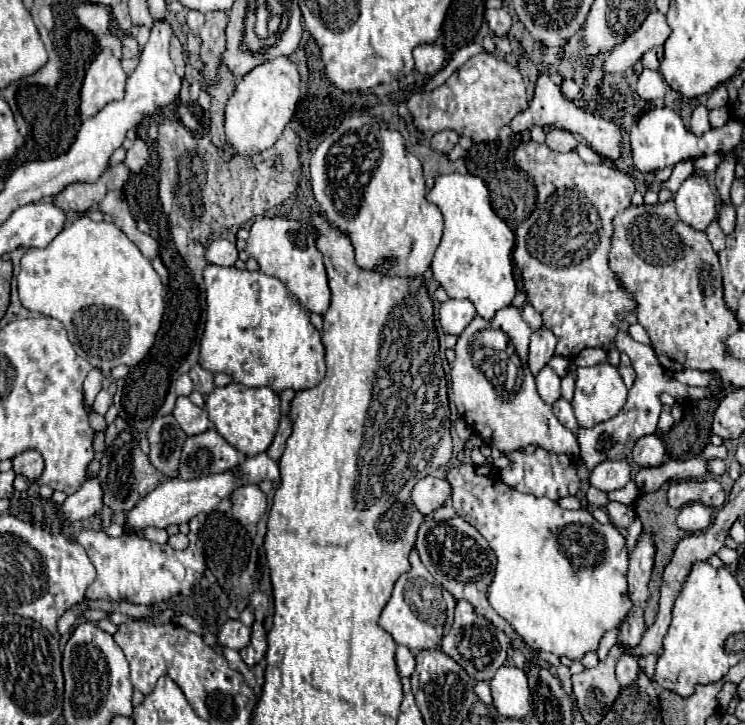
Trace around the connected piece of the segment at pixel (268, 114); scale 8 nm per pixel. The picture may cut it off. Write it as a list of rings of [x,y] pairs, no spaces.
[[[278,56],[252,68],[236,86],[226,106],[226,138],[232,154],[262,152],[280,138],[300,100],[300,74],[288,56]]]

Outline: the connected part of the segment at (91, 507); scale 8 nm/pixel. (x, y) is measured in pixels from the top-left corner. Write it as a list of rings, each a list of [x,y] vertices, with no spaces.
[[[98,478],[86,480],[78,492],[70,494],[66,498],[66,502],[62,504],[62,514],[74,522],[74,520],[84,520],[94,516],[96,512],[100,512],[102,508],[102,488]]]

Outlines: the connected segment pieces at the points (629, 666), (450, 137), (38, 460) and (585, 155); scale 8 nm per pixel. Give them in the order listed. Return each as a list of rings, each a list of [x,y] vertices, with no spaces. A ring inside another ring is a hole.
[[[624,652],[624,654],[620,656],[618,664],[616,664],[616,678],[618,678],[620,686],[622,686],[622,688],[630,686],[630,684],[636,680],[638,670],[640,670],[638,660],[636,660],[634,656],[630,656],[630,654],[626,654],[626,652]]]
[[[442,130],[442,132],[438,132],[438,134],[432,136],[430,144],[432,144],[434,150],[448,154],[458,144],[458,134],[454,130]]]
[[[34,448],[26,450],[26,452],[20,452],[12,458],[12,464],[14,464],[14,472],[16,474],[24,474],[28,476],[30,480],[36,480],[42,470],[44,470],[44,460],[42,460],[42,454]]]
[[[578,142],[576,152],[578,152],[578,156],[580,156],[582,160],[586,160],[586,162],[602,162],[600,156],[598,156],[588,144],[584,144],[584,142]]]

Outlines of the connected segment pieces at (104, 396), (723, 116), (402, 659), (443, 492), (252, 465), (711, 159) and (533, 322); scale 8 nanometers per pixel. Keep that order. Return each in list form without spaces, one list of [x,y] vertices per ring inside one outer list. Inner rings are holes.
[[[100,390],[98,392],[98,396],[96,396],[96,400],[94,400],[94,412],[96,414],[100,414],[100,416],[104,416],[106,412],[108,412],[108,408],[110,408],[110,404],[112,404],[112,394],[110,392],[106,392],[106,390]]]
[[[716,108],[716,110],[710,112],[710,126],[712,126],[712,128],[720,128],[720,126],[726,124],[726,122],[728,122],[728,112],[726,112],[726,108]]]
[[[406,646],[396,648],[396,666],[398,666],[400,678],[410,678],[410,674],[414,672],[414,666],[416,666],[414,654]]]
[[[426,476],[418,480],[412,490],[412,502],[418,508],[418,512],[422,512],[422,516],[434,512],[438,506],[444,504],[446,498],[450,498],[450,484],[434,476]]]
[[[266,452],[254,456],[254,458],[246,458],[238,470],[244,474],[244,478],[250,484],[260,484],[262,480],[276,480],[278,476],[278,462],[270,460],[270,456],[266,456]]]
[[[708,154],[708,156],[700,156],[694,160],[694,168],[696,172],[702,172],[702,174],[708,174],[708,172],[714,172],[716,166],[720,162],[720,154]]]
[[[526,304],[526,306],[522,308],[522,316],[524,316],[524,320],[530,324],[532,330],[538,330],[542,327],[542,316],[534,310],[530,304]]]

